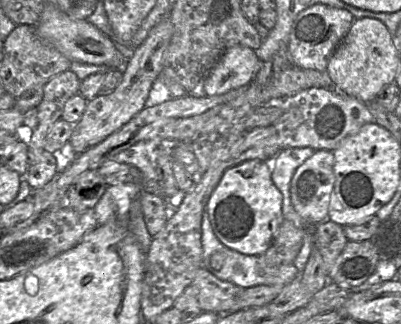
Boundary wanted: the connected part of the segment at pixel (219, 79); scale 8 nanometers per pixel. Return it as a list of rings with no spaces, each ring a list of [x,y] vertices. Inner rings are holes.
[[[245,46],[227,48],[203,81],[205,95],[222,95],[248,85],[260,63],[257,50]]]

